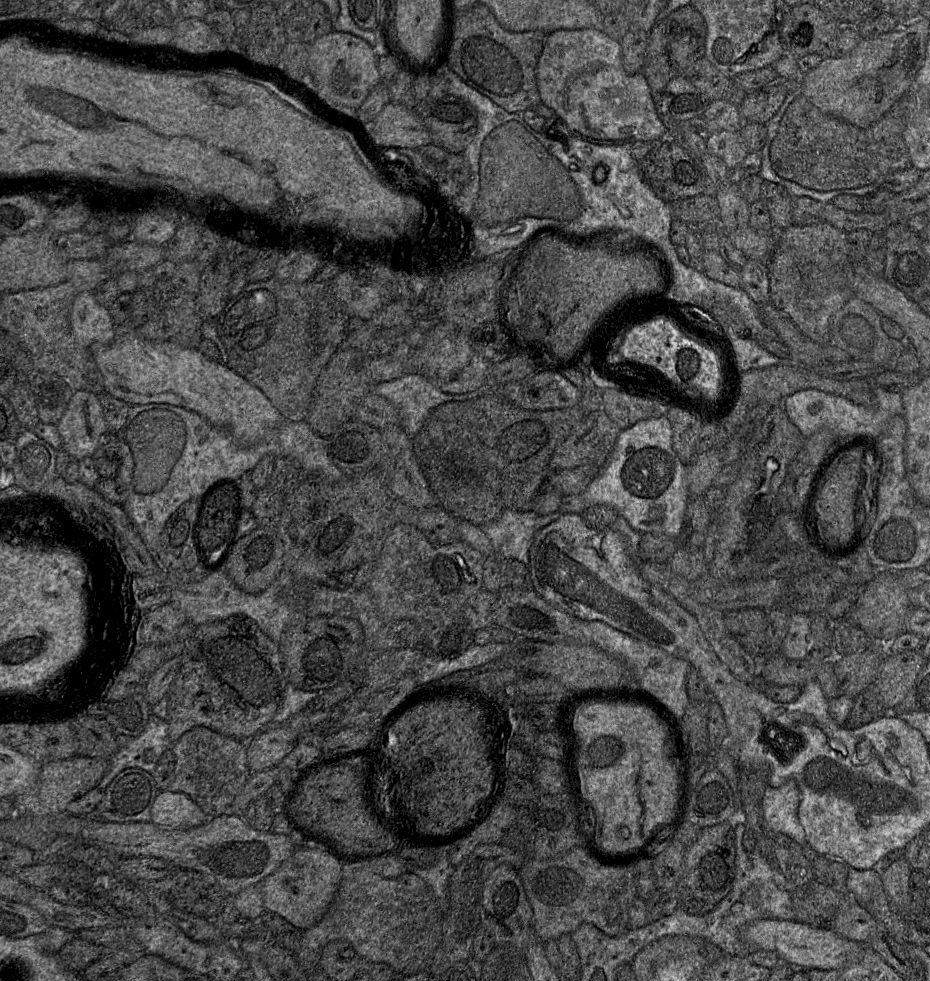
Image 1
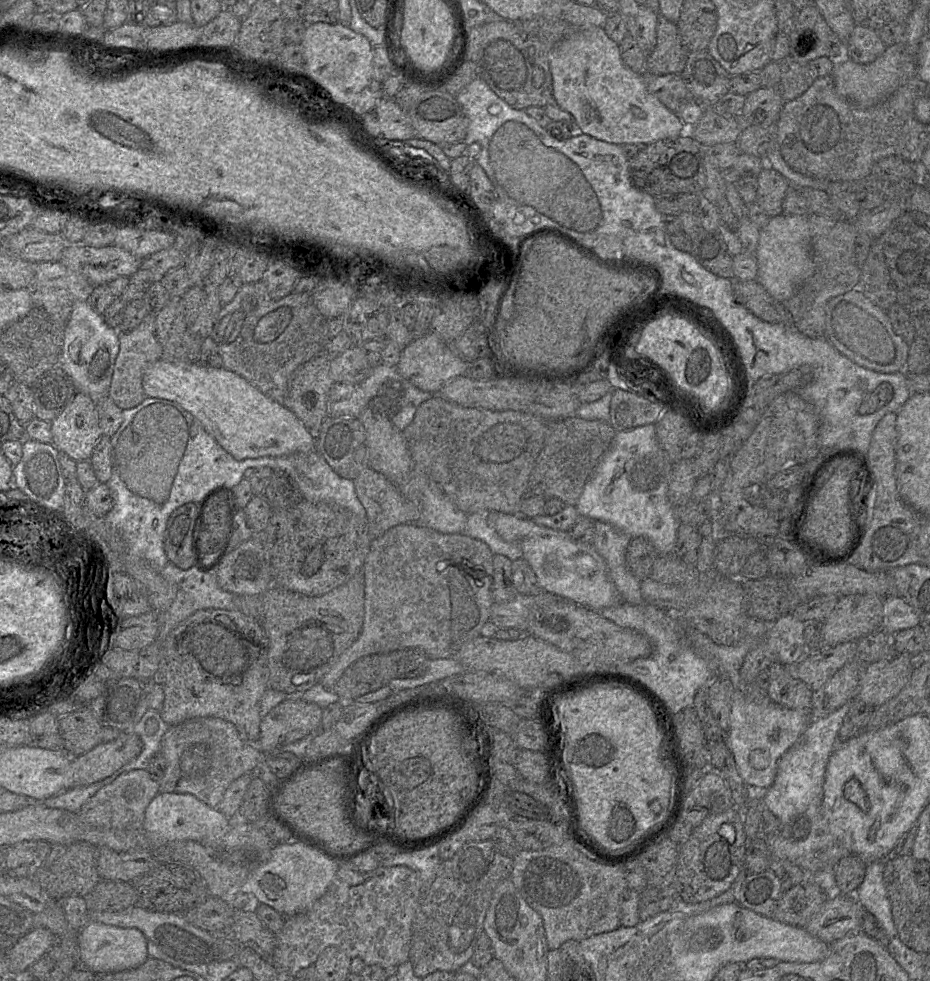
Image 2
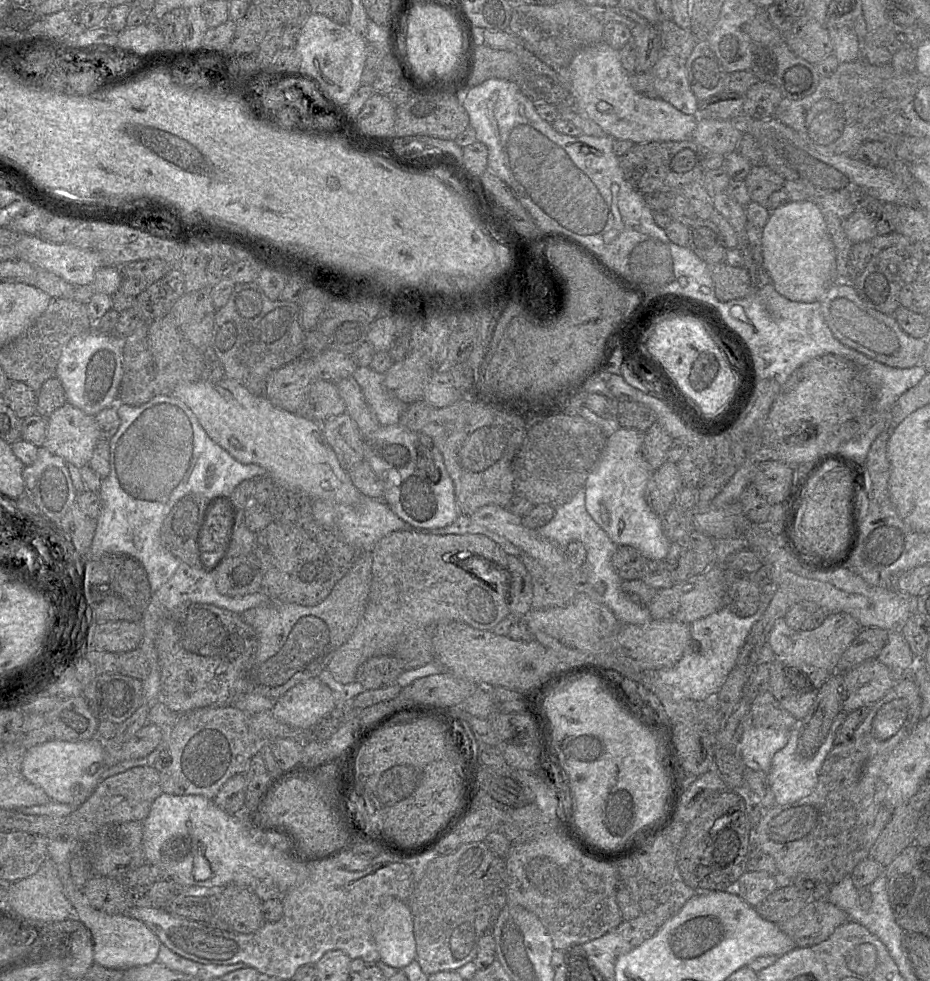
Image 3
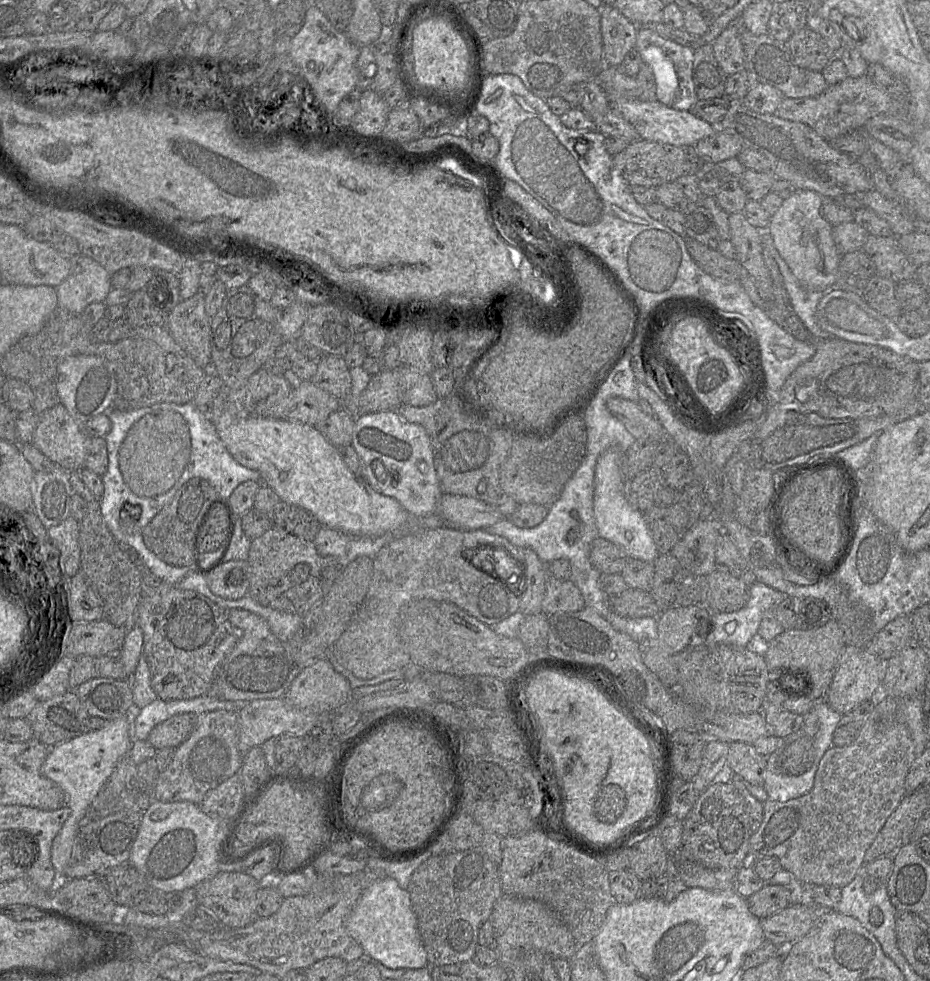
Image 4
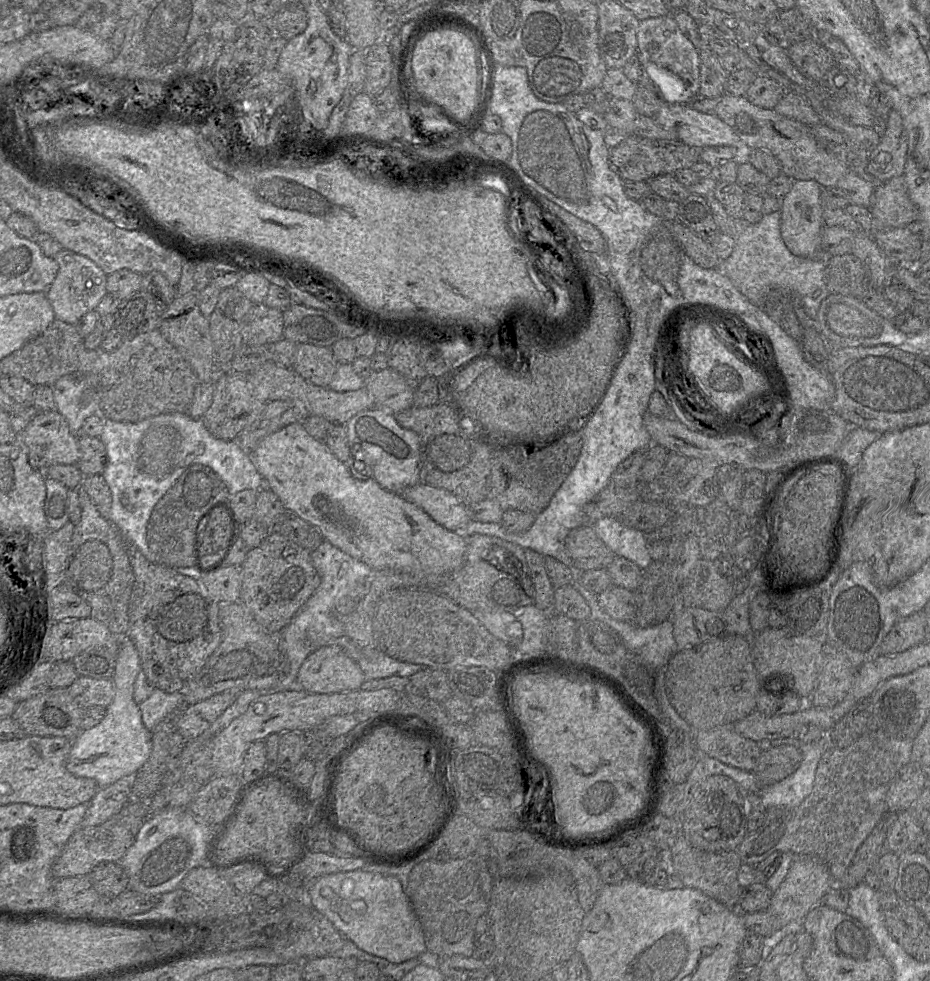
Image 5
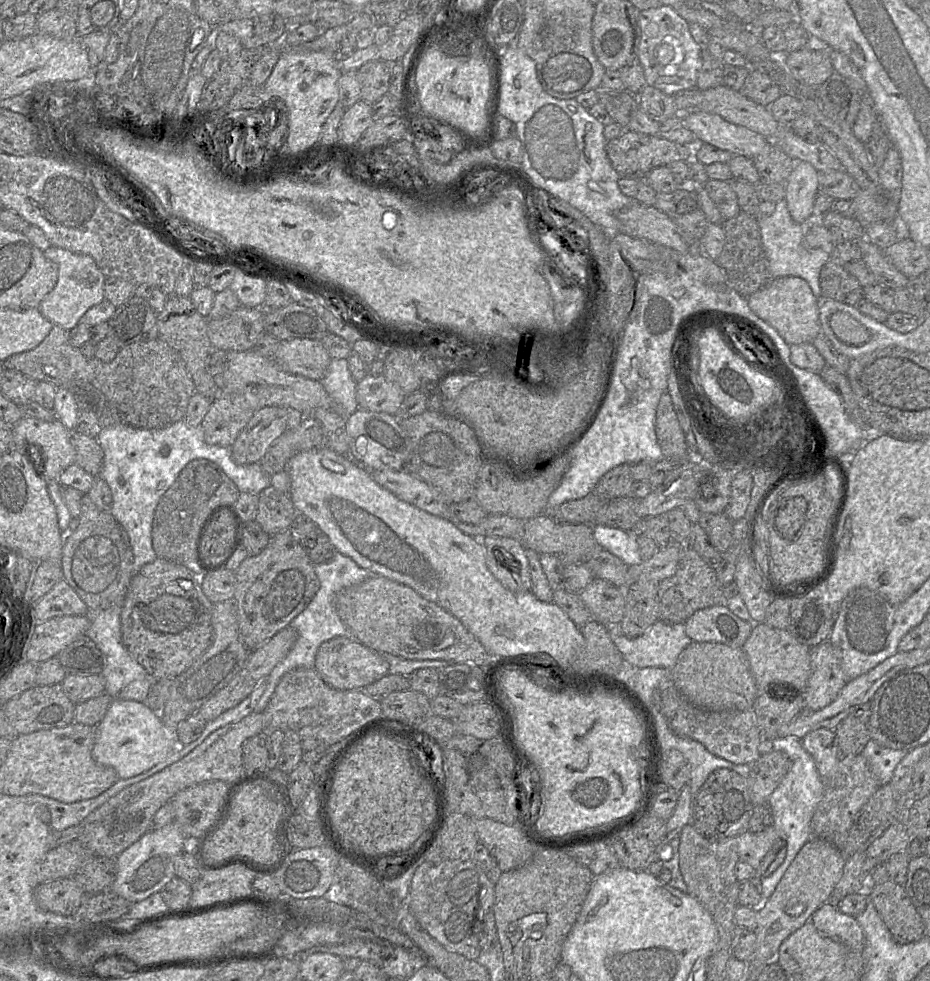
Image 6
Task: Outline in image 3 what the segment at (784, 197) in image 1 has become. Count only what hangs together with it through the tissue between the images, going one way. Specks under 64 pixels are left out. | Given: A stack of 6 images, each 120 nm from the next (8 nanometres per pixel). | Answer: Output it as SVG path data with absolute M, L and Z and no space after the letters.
M766 165L753 166L744 179L752 201L767 207L769 196L784 186L785 179Z

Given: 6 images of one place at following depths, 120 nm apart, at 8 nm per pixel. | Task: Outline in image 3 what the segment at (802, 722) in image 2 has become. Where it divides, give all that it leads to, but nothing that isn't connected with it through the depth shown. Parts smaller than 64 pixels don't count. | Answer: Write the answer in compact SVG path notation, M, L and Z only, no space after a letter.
M746 723L736 752L746 768L768 774L774 754L785 747L788 739L789 731L762 728Z

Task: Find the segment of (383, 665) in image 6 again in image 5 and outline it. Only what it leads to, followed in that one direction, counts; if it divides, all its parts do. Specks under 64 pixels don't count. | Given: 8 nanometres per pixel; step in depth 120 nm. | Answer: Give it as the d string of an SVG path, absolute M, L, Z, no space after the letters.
M326 645L313 651L302 663L297 683L314 694L358 690L365 682L360 666L339 645Z

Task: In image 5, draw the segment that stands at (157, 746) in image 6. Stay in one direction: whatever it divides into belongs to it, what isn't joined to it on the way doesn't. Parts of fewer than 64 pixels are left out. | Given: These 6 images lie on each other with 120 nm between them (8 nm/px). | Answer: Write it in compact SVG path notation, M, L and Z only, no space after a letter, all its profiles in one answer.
M119 638L112 677L114 698L102 721L91 729L81 731L74 739L67 758L67 769L71 774L94 779L100 788L104 788L121 778L134 776L147 761L152 748L152 732L144 726L139 705L133 698L134 683L141 670L134 643L128 638Z

